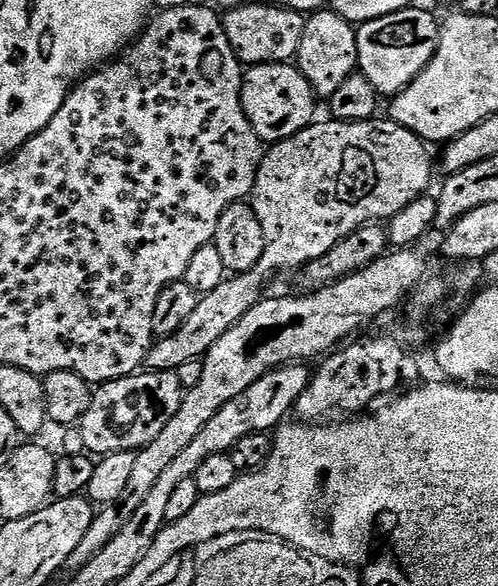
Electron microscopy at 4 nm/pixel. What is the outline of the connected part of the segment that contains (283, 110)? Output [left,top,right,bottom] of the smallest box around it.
[241,63,319,146]

